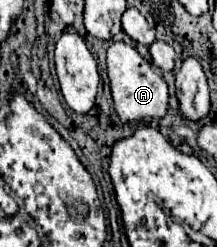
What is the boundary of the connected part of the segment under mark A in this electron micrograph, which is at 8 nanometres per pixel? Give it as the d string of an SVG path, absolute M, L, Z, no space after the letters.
M114 42L108 48L108 80L112 90L112 100L116 114L122 122L142 120L142 118L162 118L168 108L168 84L152 66L138 54L132 44Z

